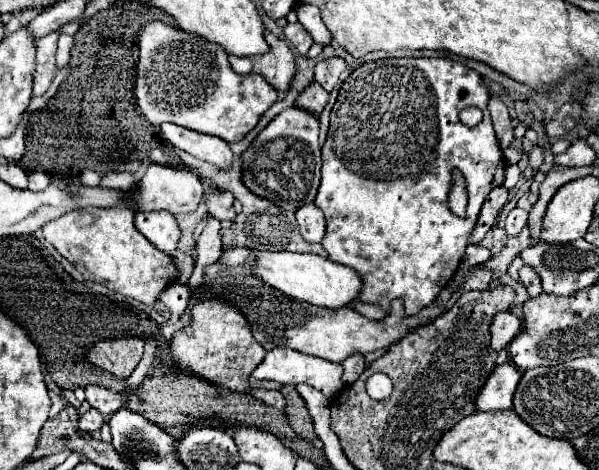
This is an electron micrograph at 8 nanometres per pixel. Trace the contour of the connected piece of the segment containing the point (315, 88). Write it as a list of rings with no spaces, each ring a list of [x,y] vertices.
[[[310,83],[310,87],[306,91],[300,93],[296,105],[314,113],[314,115],[320,115],[324,105],[328,103],[328,91],[324,91],[324,87],[320,87],[320,83]]]

